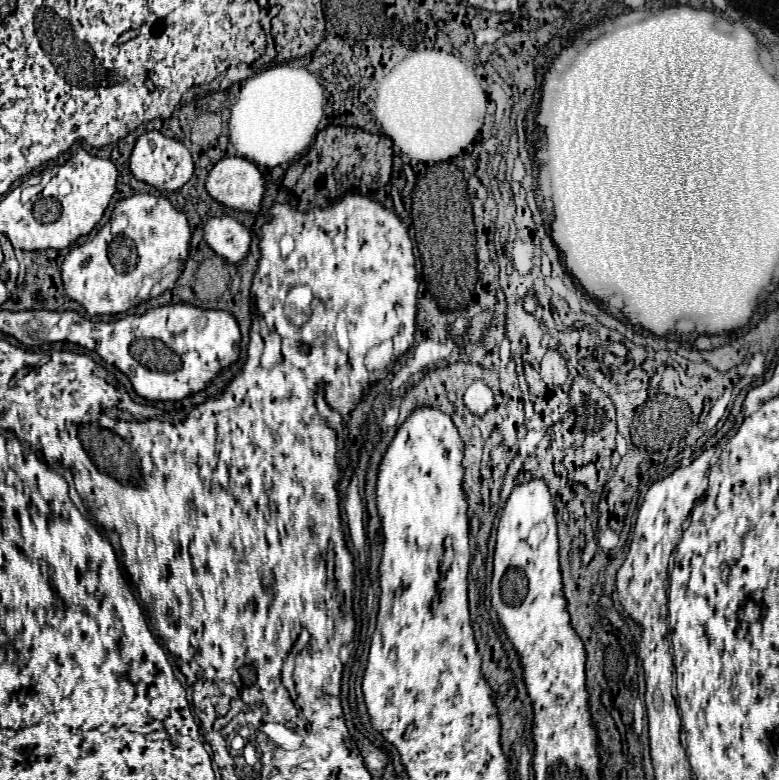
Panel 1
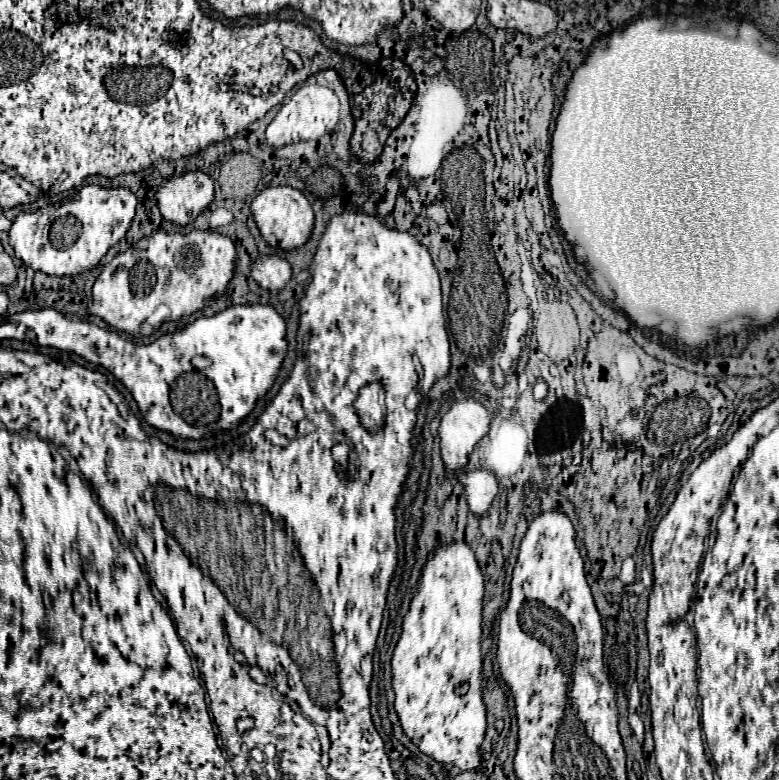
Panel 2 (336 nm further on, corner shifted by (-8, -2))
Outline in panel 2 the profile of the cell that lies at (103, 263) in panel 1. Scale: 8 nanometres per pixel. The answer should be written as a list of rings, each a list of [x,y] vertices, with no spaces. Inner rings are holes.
[[[158,229],[140,239],[134,249],[116,253],[116,257],[96,277],[92,287],[92,305],[88,309],[92,315],[102,317],[118,331],[126,331],[134,337],[150,335],[154,329],[148,329],[144,319],[158,305],[168,305],[172,309],[172,317],[180,319],[210,305],[212,299],[222,295],[228,281],[234,277],[234,261],[234,243],[216,231],[192,229],[188,233],[166,233]],[[142,253],[147,253],[150,262],[150,289],[146,287],[144,291],[136,293],[132,289],[130,273]]]

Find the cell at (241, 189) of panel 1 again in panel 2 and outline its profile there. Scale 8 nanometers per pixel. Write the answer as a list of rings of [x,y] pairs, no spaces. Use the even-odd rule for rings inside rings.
[[[282,185],[282,187],[266,187],[262,189],[252,205],[250,211],[254,215],[254,221],[262,233],[262,237],[266,239],[266,243],[270,247],[280,247],[280,249],[296,249],[300,245],[304,245],[312,233],[314,227],[314,213],[312,207],[308,203],[308,199],[302,195],[302,191]]]

